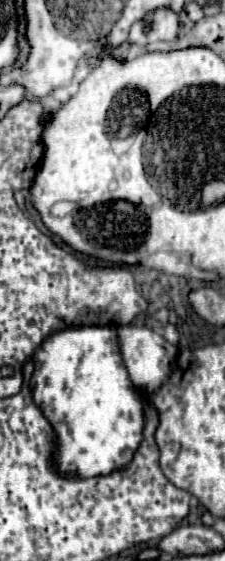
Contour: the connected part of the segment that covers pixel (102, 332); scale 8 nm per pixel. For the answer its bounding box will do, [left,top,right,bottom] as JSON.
[33,327,143,477]

